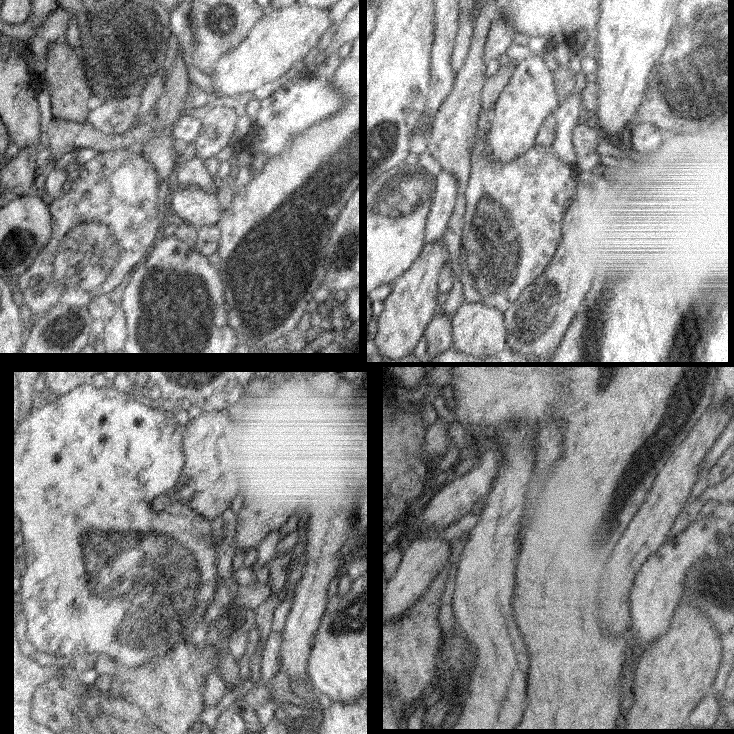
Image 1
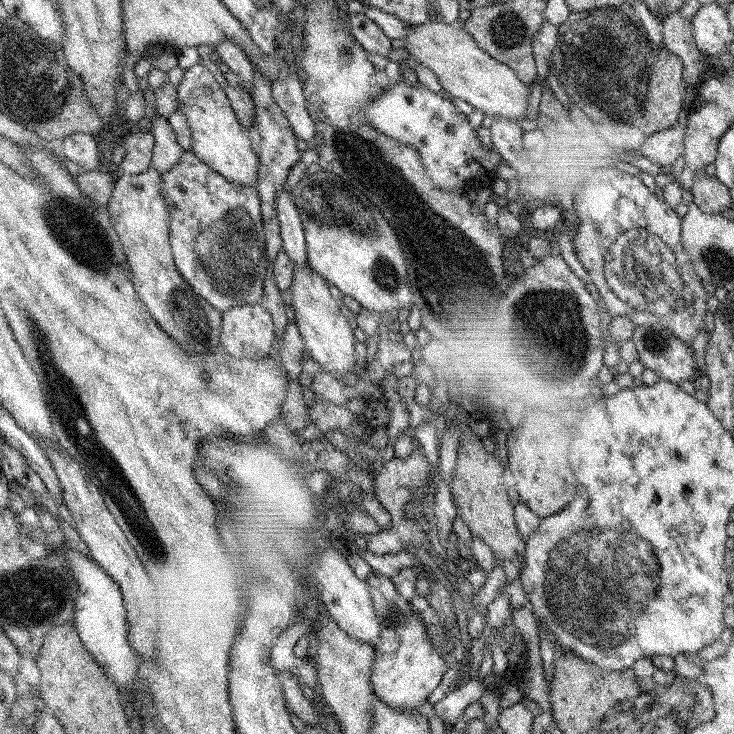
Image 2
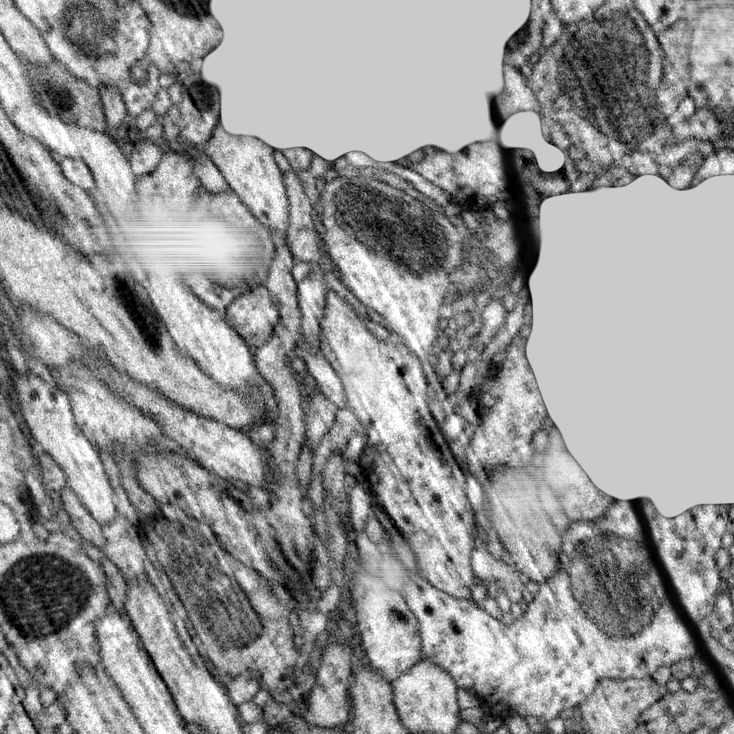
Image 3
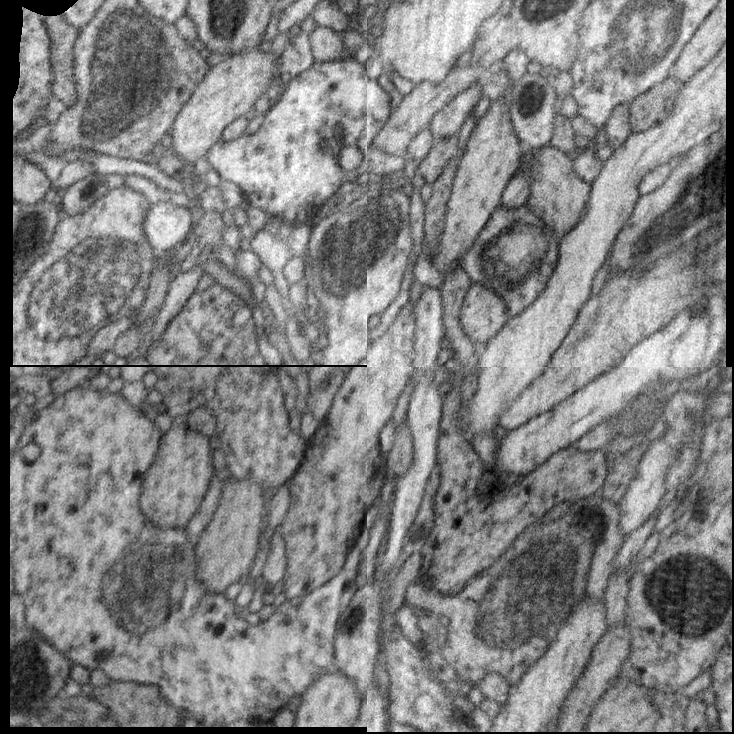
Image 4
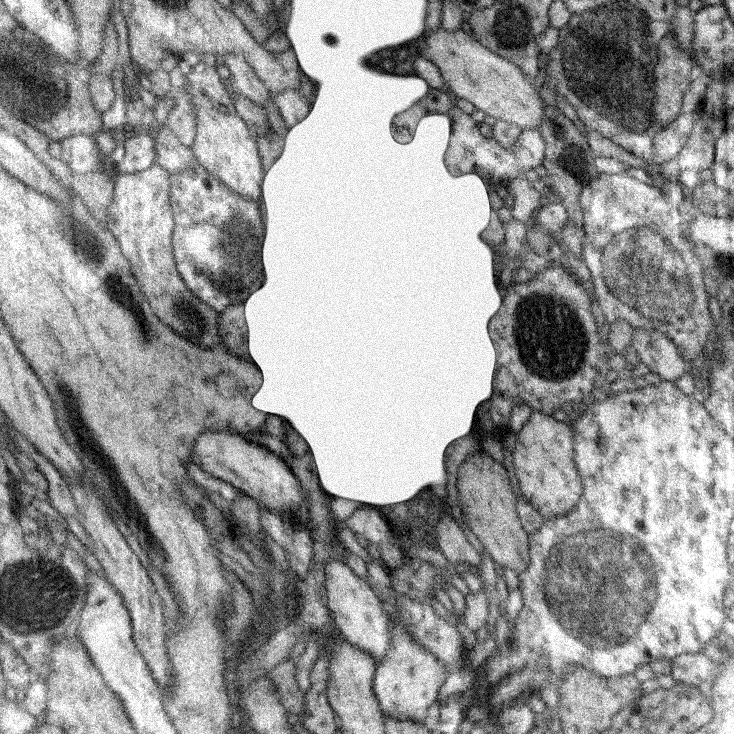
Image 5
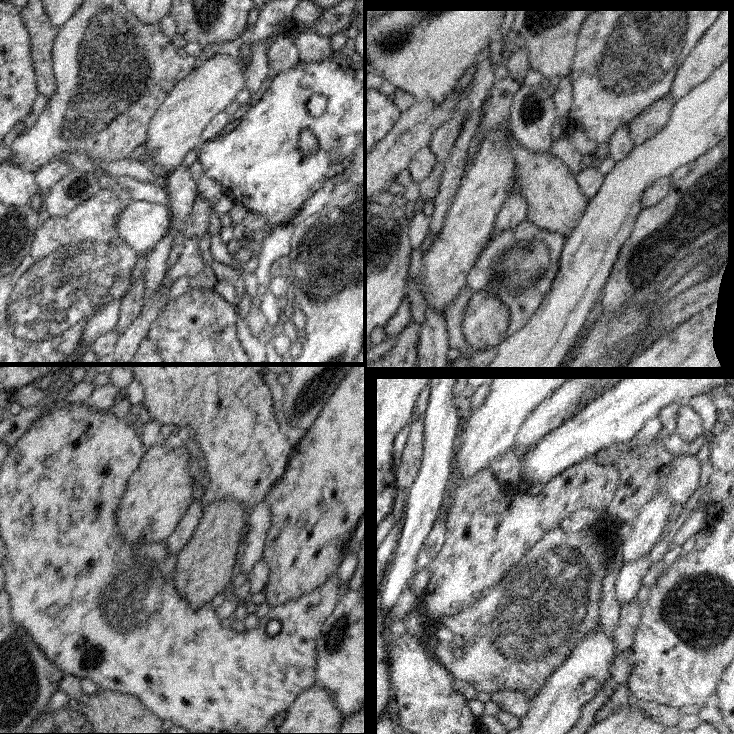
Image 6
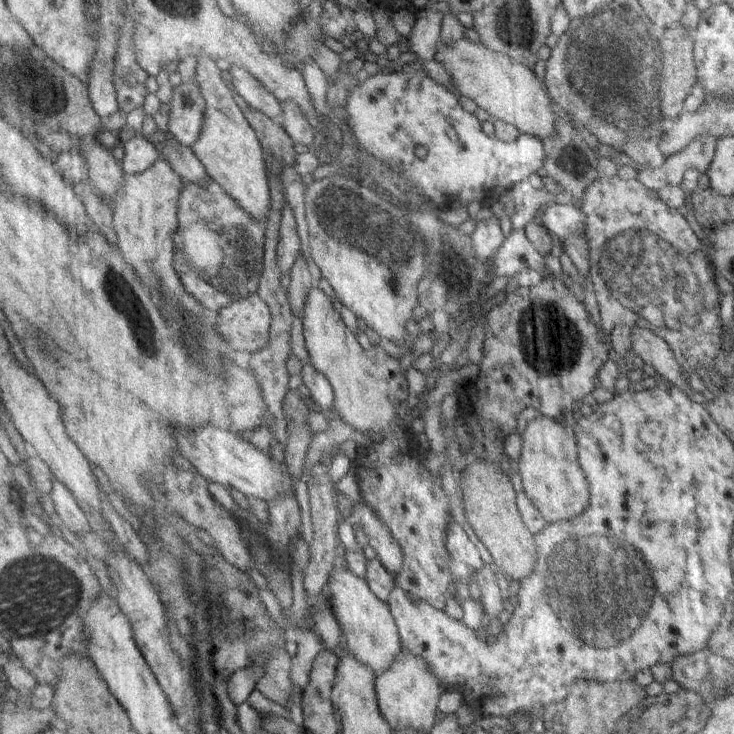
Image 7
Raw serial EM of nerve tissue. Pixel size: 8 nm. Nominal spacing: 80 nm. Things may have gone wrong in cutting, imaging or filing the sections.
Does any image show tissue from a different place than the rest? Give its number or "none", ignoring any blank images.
none

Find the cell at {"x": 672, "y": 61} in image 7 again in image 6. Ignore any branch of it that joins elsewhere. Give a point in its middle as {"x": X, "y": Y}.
{"x": 34, "y": 14}

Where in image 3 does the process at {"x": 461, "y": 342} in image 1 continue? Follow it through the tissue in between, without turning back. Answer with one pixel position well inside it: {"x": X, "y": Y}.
{"x": 253, "y": 315}

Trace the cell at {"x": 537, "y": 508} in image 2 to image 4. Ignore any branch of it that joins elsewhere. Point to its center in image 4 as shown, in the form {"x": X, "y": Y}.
{"x": 183, "y": 468}

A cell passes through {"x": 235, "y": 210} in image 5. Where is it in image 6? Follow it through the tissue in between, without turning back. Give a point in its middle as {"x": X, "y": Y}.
{"x": 518, "y": 266}

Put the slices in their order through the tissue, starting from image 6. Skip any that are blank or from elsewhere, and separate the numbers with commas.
6, 4, 3, 7, 5, 2, 1

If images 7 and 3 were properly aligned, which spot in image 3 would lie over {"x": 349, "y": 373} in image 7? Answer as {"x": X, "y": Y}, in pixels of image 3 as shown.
{"x": 365, "y": 367}

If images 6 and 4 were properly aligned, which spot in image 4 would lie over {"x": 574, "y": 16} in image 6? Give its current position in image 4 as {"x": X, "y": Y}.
{"x": 572, "y": 5}

